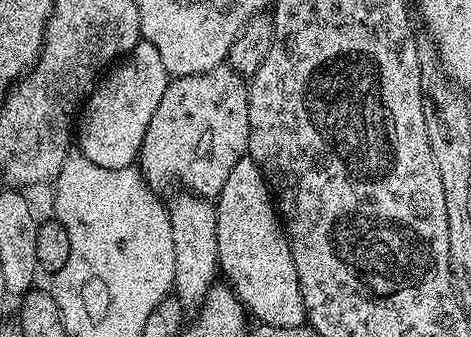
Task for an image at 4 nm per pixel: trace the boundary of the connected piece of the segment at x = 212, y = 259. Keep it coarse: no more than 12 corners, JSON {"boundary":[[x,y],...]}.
{"boundary":[[181,192],[167,206],[172,293],[201,309],[219,276],[217,208]]}

